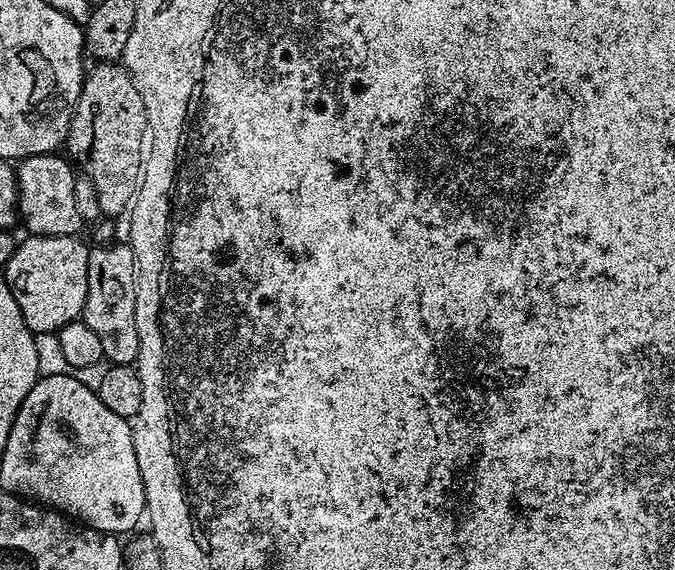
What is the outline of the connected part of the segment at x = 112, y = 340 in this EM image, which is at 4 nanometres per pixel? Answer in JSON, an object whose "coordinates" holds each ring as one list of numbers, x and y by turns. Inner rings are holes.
{"coordinates":[[113,242,96,246,88,253,86,302,82,318,102,341,102,354,109,365,135,365,138,358,138,322,136,321,136,259,131,243]]}

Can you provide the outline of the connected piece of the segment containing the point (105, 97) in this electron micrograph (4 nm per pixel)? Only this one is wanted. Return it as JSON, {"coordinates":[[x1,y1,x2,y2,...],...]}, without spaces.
{"coordinates":[[100,62,92,67,87,69,80,97,74,106,66,141,66,152,82,176,84,171,85,178,92,183,96,204,108,215,105,217,116,218,112,216,120,216,123,212,125,215,131,209,132,201,136,199,136,190,140,187,142,165,146,155,148,115,146,106,142,102,142,94,138,94,138,86,132,81,132,76,123,63]]}

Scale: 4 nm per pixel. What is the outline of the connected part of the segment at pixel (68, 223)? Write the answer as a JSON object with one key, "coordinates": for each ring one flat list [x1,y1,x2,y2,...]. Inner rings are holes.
{"coordinates":[[60,154,27,156,19,161,16,168,16,185,20,195,18,212,22,217,22,224,29,228,27,231,33,236,76,236,79,233,80,204,76,201,77,173,73,165,63,155,61,156]]}

